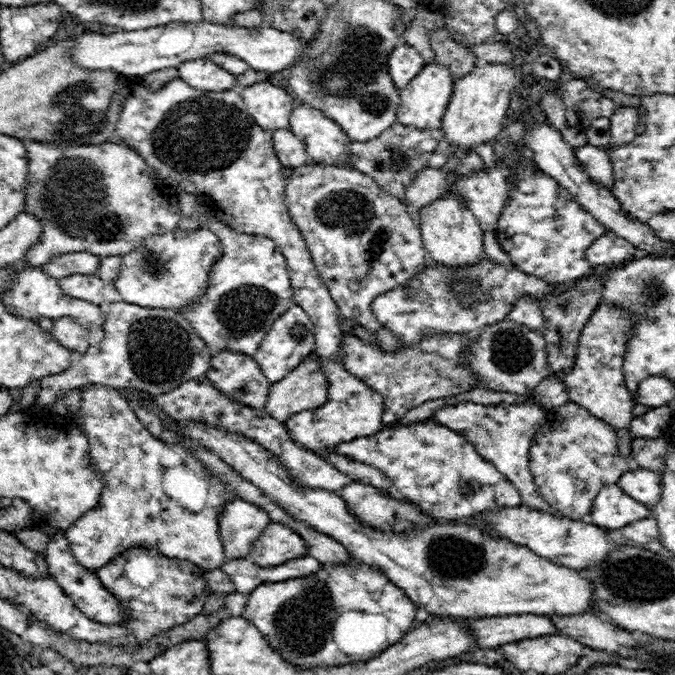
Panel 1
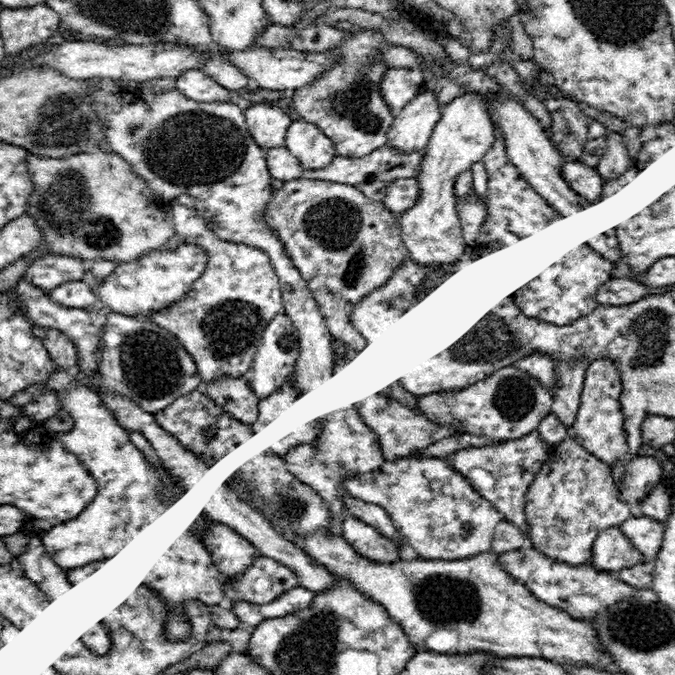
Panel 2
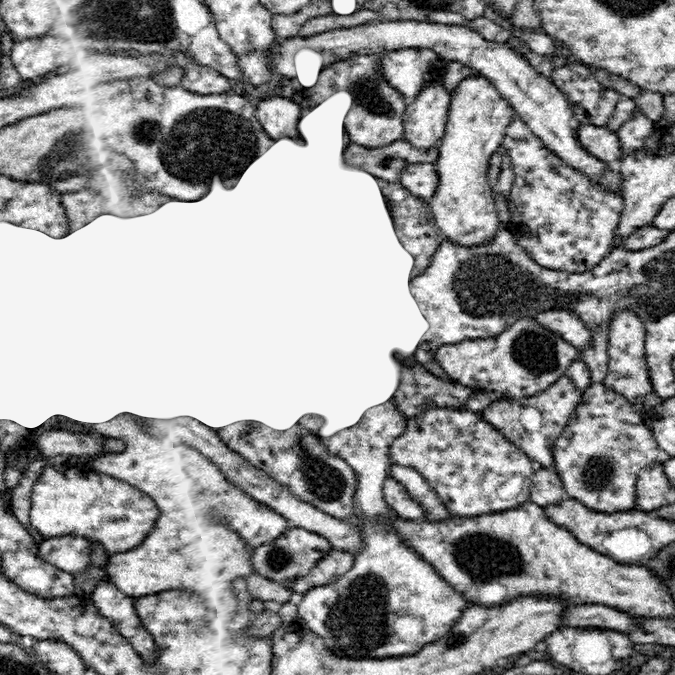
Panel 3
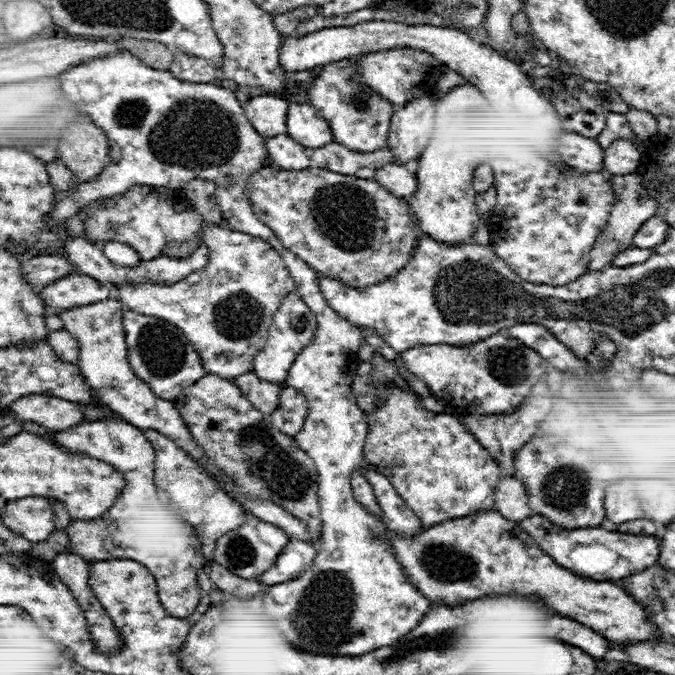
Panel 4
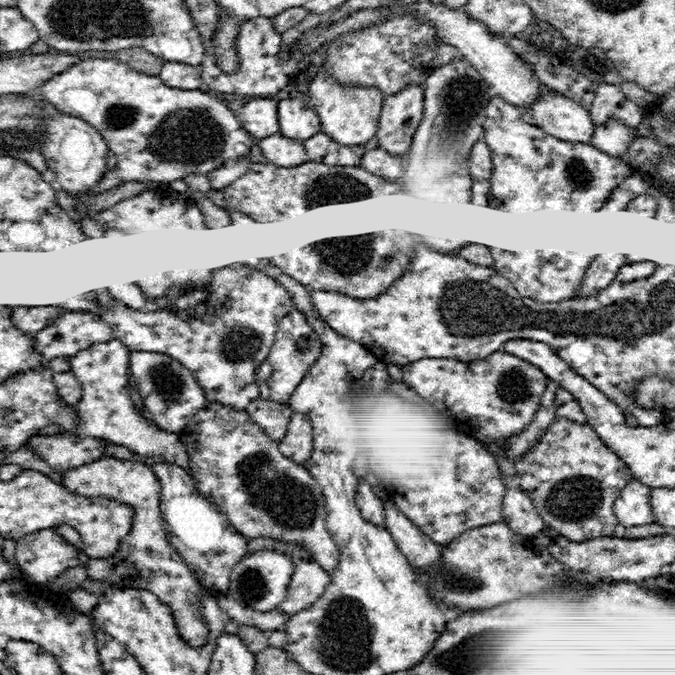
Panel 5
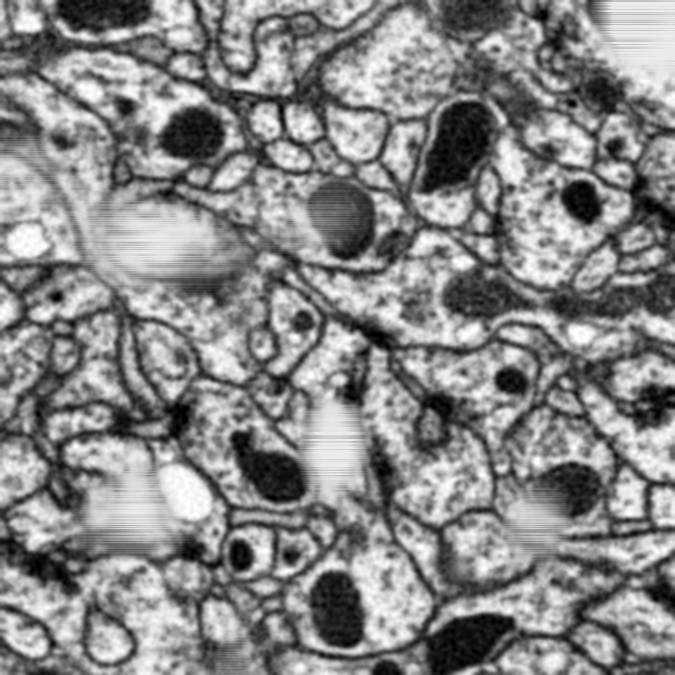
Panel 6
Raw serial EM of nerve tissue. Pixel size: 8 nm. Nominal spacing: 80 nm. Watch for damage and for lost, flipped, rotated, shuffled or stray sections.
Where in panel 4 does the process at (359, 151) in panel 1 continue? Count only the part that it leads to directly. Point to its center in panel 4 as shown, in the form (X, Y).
(334, 157)

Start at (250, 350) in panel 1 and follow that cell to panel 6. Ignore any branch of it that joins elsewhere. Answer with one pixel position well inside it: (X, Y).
(217, 313)

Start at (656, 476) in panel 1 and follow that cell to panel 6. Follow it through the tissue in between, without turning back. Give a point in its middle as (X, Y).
(668, 508)

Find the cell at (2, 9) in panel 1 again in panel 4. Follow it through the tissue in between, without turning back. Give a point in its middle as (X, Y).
(24, 18)

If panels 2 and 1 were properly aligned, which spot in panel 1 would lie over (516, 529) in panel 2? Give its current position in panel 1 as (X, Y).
(518, 488)

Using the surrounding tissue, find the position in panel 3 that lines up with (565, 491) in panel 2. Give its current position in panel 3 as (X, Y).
(598, 437)

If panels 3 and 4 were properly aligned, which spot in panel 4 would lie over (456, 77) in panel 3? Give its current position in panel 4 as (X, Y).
(447, 82)

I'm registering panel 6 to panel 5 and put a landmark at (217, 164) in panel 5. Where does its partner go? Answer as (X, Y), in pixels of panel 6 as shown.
(222, 165)

